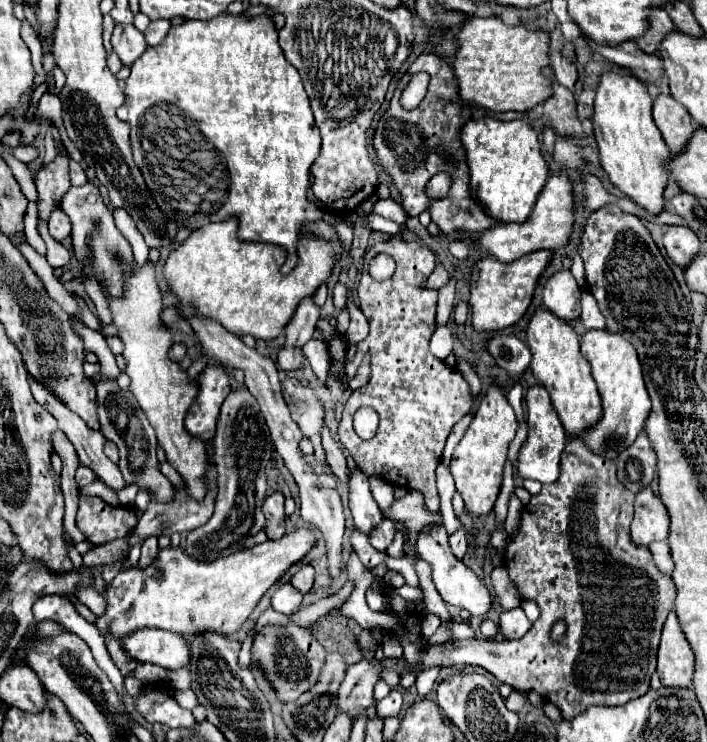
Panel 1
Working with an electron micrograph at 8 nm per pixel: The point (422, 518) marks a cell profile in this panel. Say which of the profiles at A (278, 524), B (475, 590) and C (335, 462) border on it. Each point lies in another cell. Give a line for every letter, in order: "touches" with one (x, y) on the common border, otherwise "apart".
A: apart
B: touches (423, 527)
C: apart

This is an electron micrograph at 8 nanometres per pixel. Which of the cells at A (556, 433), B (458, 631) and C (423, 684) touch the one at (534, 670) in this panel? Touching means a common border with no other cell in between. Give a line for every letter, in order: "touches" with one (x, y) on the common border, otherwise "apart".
A: touches (559, 464)
B: touches (464, 638)
C: touches (428, 670)

